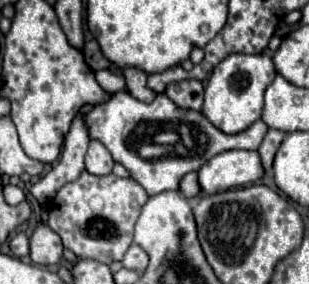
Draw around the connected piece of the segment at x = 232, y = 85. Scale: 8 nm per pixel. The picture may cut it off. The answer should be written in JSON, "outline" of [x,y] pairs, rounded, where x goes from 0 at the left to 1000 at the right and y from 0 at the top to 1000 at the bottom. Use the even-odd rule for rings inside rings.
{"outline":[[[861,190],[738,197],[693,239],[680,289],[667,296],[667,345],[660,345],[654,401],[731,472],[770,472],[796,458],[809,437],[822,437],[848,408],[854,324],[867,296],[880,296],[887,268],[893,268],[887,218]]]}

